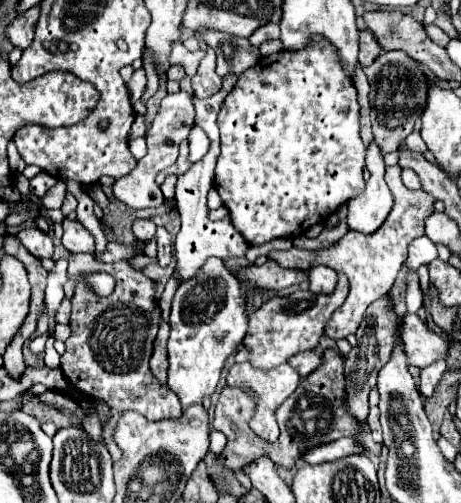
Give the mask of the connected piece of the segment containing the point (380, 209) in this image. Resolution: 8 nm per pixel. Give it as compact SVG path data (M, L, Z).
M376 142L366 152L366 168L370 180L366 190L348 202L348 226L362 234L374 234L392 210L392 192L384 180L384 162Z

